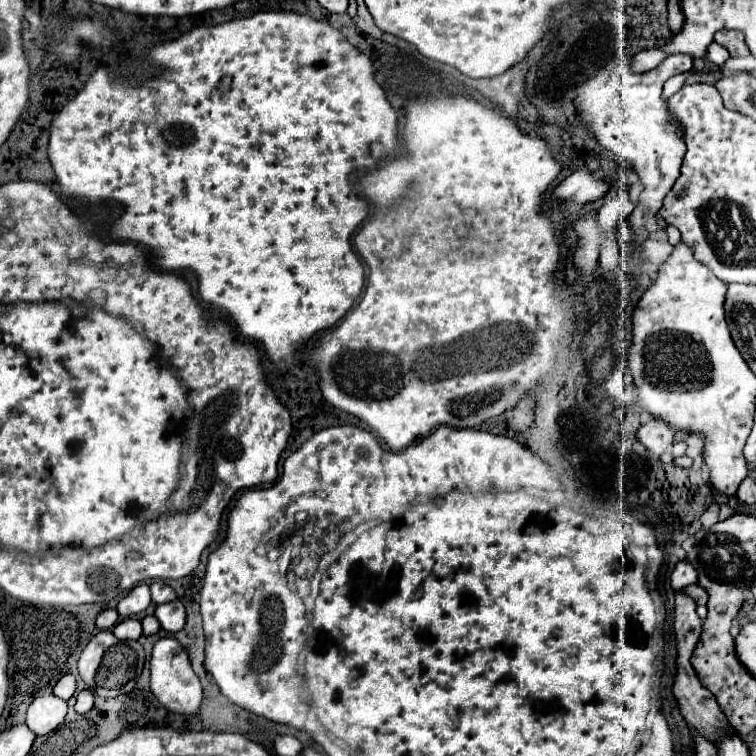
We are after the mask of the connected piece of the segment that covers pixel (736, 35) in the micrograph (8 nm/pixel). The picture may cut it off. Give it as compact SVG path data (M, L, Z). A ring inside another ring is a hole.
M720 30L720 32L716 32L714 40L716 40L718 44L722 44L722 46L730 52L730 56L746 56L746 50L748 50L748 48L742 32Z

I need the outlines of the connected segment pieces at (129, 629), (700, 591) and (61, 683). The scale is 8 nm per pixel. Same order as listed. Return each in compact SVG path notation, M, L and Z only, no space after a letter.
M124 618L122 622L118 622L112 632L120 638L120 640L138 640L142 636L142 624L136 618Z
M698 584L686 586L686 588L682 588L680 592L688 592L688 596L692 596L692 598L696 600L696 604L706 604L706 600L708 600L708 594L706 594L706 590L704 590L704 588L700 588Z
M64 674L58 680L58 684L54 686L54 694L58 698L62 698L62 700L70 700L70 696L74 694L74 690L76 690L76 678L72 674Z

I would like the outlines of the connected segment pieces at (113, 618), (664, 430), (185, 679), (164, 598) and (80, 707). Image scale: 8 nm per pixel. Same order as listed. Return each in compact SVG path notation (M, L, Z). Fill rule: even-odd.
M106 608L106 610L102 610L102 612L98 614L98 618L96 618L96 628L98 628L98 630L110 630L116 622L118 622L118 612L112 610L112 608Z
M652 418L648 424L644 424L644 426L638 428L636 438L638 438L640 444L644 444L654 456L662 456L664 450L672 444L674 428L670 428L668 424L664 424L664 422Z
M164 636L154 644L152 658L150 658L150 672L152 672L150 688L164 708L168 708L176 714L194 714L200 708L202 686L190 666L186 650L180 646L178 640L174 640L172 636Z
M152 582L150 590L152 590L152 602L154 604L164 604L164 602L176 600L176 592L164 582Z
M86 688L86 690L82 690L82 692L76 696L76 712L84 714L84 712L88 712L92 706L94 706L94 692Z

